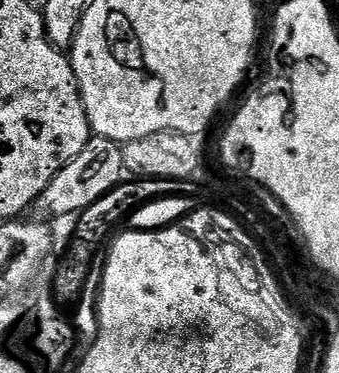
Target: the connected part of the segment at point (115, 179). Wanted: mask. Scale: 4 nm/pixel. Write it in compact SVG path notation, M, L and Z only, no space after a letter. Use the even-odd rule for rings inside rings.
M91 136L89 143L84 147L84 151L80 151L80 155L76 155L76 159L72 159L72 163L68 163L68 167L64 167L56 175L56 179L52 179L52 183L48 183L46 190L38 196L36 202L37 216L42 219L50 219L46 217L70 217L81 215L88 207L92 207L92 203L96 203L104 195L108 195L108 191L112 191L116 186L123 184L124 174L124 155L122 154L122 145L112 139L104 139L103 137Z

